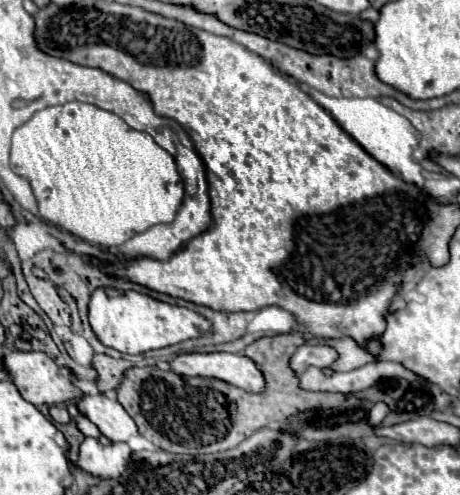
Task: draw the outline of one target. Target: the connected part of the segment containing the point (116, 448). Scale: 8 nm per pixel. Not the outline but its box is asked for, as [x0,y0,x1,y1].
[78,437,130,479]

